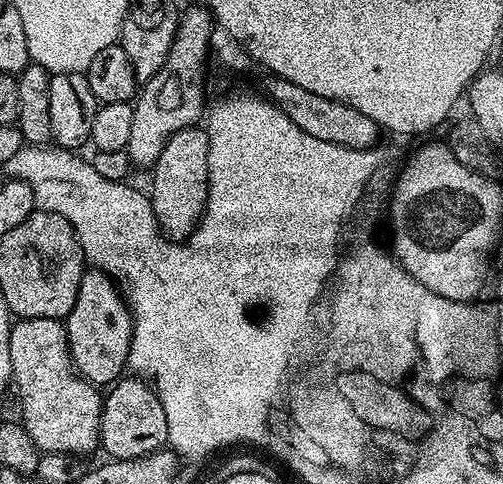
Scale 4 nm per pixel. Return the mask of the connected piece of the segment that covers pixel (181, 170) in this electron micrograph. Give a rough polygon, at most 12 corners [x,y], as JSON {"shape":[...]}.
{"shape":[[176,132],[152,167],[158,228],[184,240],[208,200],[208,136]]}

